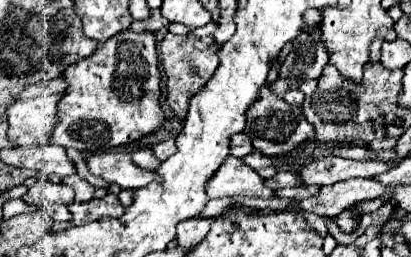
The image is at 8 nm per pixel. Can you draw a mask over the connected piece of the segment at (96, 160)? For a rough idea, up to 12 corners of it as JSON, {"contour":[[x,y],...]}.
{"contour":[[129,153],[87,157],[93,175],[123,189],[159,177],[133,165]]}

